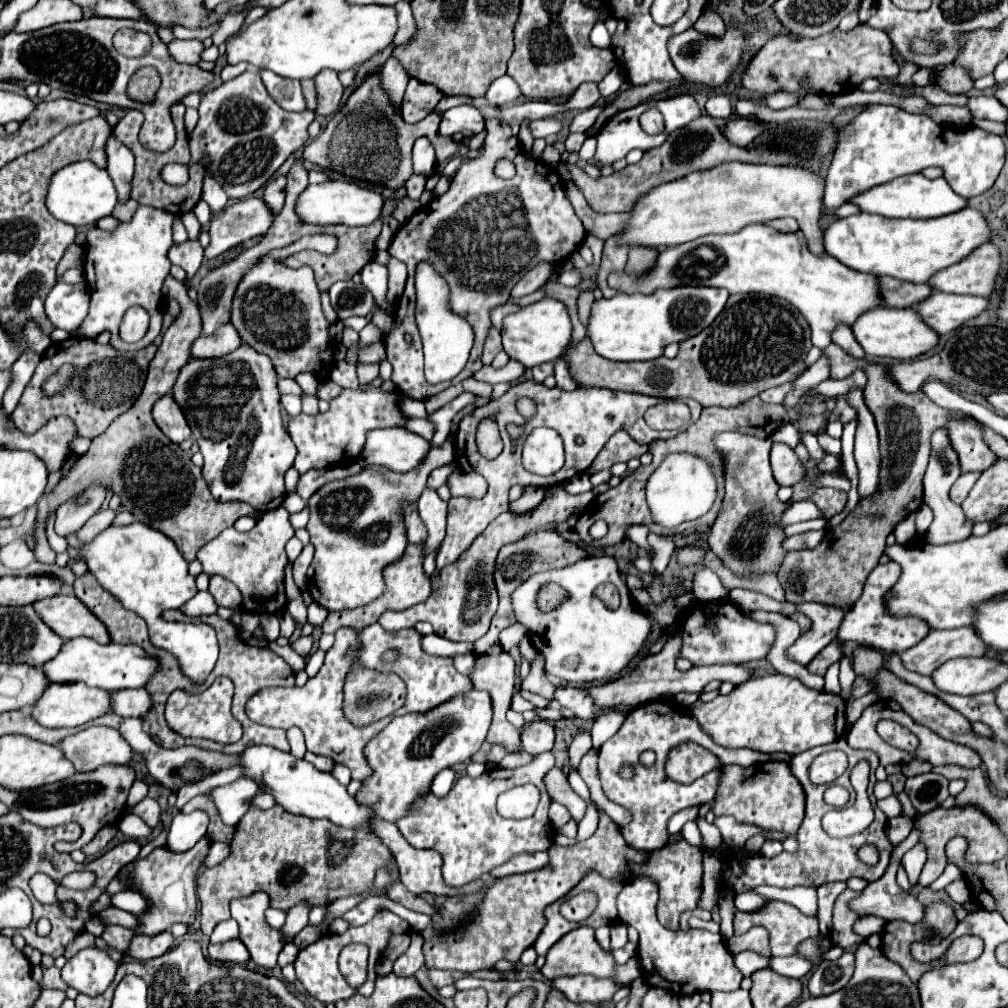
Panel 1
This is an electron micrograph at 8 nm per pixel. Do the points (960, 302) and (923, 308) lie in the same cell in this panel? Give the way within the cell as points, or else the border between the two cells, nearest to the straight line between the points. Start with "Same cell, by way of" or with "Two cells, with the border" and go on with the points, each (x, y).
Same cell, by way of (941, 302)

